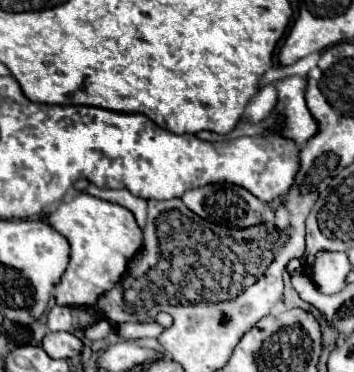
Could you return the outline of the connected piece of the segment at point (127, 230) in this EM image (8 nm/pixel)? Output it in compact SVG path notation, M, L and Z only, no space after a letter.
M78 194L72 202L62 202L46 218L50 226L70 240L72 254L68 270L60 284L54 288L54 298L60 306L84 306L94 304L98 296L120 280L128 262L142 248L142 230L134 220L134 214L120 204L98 200L90 194Z

